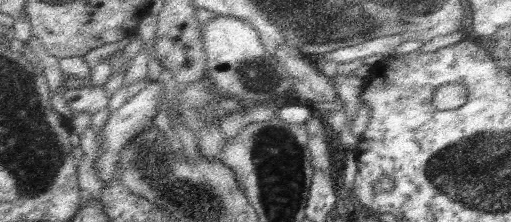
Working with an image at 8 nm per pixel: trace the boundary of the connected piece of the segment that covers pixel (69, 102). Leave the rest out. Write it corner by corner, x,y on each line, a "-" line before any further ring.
90,85
83,88
65,88
63,94
66,99
66,106
74,111
83,113
84,111
91,112
92,115
106,108
108,106
108,96
106,95
106,89
104,85

